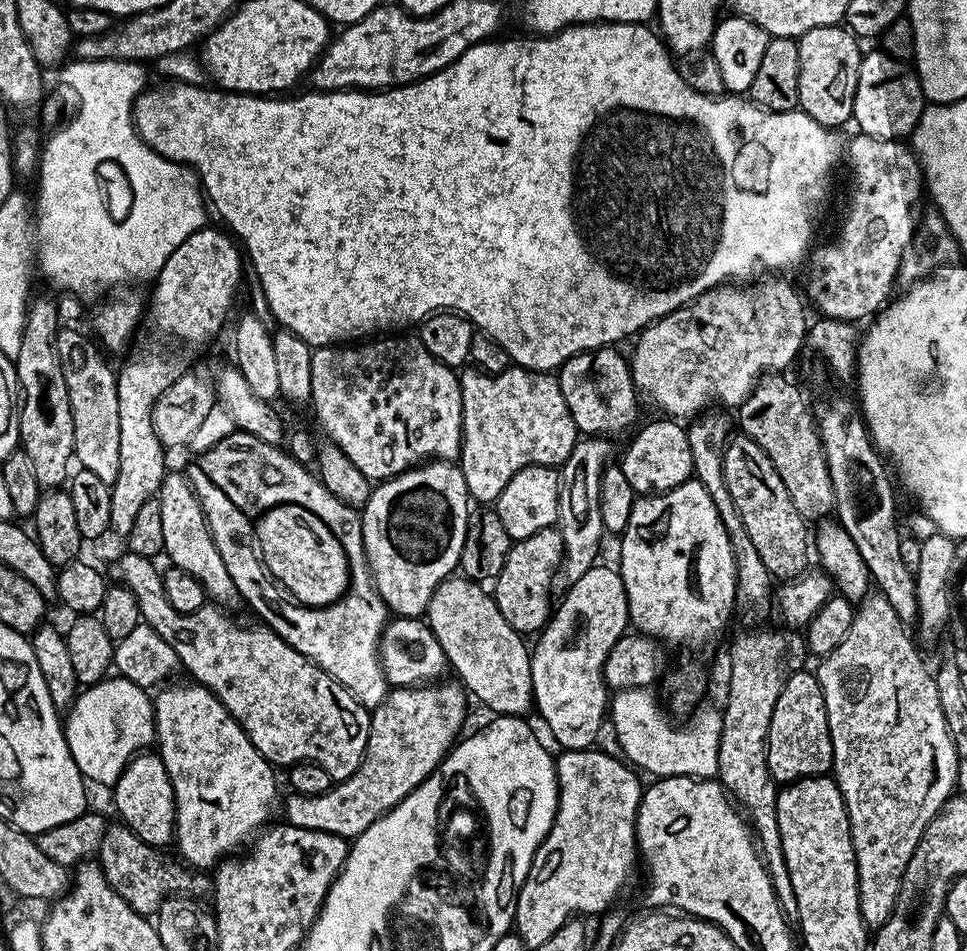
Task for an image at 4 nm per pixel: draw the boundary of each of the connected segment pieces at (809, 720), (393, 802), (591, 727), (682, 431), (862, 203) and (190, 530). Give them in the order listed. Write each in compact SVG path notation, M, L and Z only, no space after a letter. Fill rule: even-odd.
M811 671L793 672L786 686L782 686L782 694L778 694L774 718L770 718L768 765L770 774L780 786L832 772L832 739L826 718L826 702L822 686Z
M433 682L415 688L392 688L384 701L377 708L371 709L370 734L358 770L354 770L354 774L350 774L348 780L339 781L329 792L321 796L289 795L289 800L285 804L283 801L282 804L283 819L306 830L355 838L362 835L370 826L374 826L374 822L378 822L378 818L382 818L394 806L398 806L402 798L411 794L431 772L439 768L441 760L448 755L461 735L460 727L468 716L470 696L459 683L444 683Z
M594 566L578 578L578 582L567 585L564 601L555 605L554 611L542 631L535 637L536 648L531 649L532 699L535 711L548 723L552 736L564 750L592 748L600 736L600 727L605 727L610 712L610 689L604 682L604 663L614 650L614 642L629 631L628 599L624 583L615 567Z
M672 418L656 419L660 420L650 421L629 442L628 449L624 452L624 460L621 459L618 464L634 492L640 496L669 492L693 479L687 427Z
M856 134L849 144L847 141L846 164L847 160L848 168L852 171L852 181L848 184L848 205L844 208L844 217L840 220L836 237L821 248L816 246L811 249L810 259L806 264L807 299L816 303L821 317L859 322L858 320L867 321L875 317L876 313L889 303L888 294L892 290L892 283L897 283L904 253L911 249L916 228L926 212L926 185L916 153L907 143L898 140L883 140Z
M169 471L160 487L158 499L162 506L163 555L168 556L167 563L173 568L181 568L194 574L194 578L198 578L198 582L204 587L204 595L209 601L220 606L232 606L228 604L238 600L234 578L230 578L226 565L218 554L218 547L215 546L212 532L208 528L208 520L204 517L200 500L196 497L187 475L183 471Z

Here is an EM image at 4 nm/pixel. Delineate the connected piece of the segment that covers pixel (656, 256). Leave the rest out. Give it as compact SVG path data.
M601 22L601 23L599 23L599 24L577 24L577 25L575 25L575 26L573 26L573 27L571 27L571 28L564 28L564 29L562 29L562 30L561 30L561 31L560 31L560 32L554 32L554 33L551 33L551 34L536 34L536 35L533 35L533 36L532 36L532 37L531 37L531 38L528 38L528 39L532 39L532 40L500 40L500 39L501 39L501 38L492 38L492 39L489 39L489 40L488 40L488 41L487 41L487 42L485 42L485 43L483 43L483 44L475 44L475 46L474 46L474 47L473 47L473 48L471 48L471 49L470 49L470 50L466 50L466 54L462 54L462 55L461 55L461 56L460 56L460 57L458 57L458 58L457 58L457 60L456 60L456 61L455 61L455 62L453 62L453 64L451 64L451 65L450 65L450 66L446 66L446 67L445 67L445 68L444 68L444 69L442 69L442 71L440 71L440 72L435 72L435 73L434 73L434 74L433 74L433 76L424 76L424 77L423 77L423 78L421 78L421 80L415 80L415 81L414 81L414 82L413 82L413 84L401 84L401 85L400 85L400 87L399 87L399 88L385 88L385 89L383 89L383 90L345 90L345 91L342 91L342 92L322 92L322 91L319 91L319 90L308 90L308 93L306 93L306 94L305 94L305 96L300 96L300 97L298 97L298 98L297 98L297 100L284 100L284 99L288 99L288 98L269 98L269 97L268 97L268 96L267 96L267 95L264 95L264 94L249 94L249 93L247 93L247 92L225 92L225 91L223 91L223 90L217 90L217 89L216 89L216 88L215 88L215 87L212 87L212 88L213 88L213 89L212 89L212 88L208 88L208 87L209 87L209 86L201 86L201 85L198 85L198 84L181 84L181 83L179 83L179 82L176 82L176 83L173 83L173 84L172 84L172 85L171 85L171 86L168 86L168 87L172 87L172 88L152 88L152 87L149 87L149 88L148 88L148 89L147 89L147 90L145 90L145 91L143 91L143 92L141 92L141 93L140 93L140 95L139 95L139 96L137 96L137 98L136 98L136 102L135 102L135 104L133 104L133 105L132 105L132 122L133 122L133 124L135 124L135 125L136 125L136 132L137 132L137 133L138 133L138 135L140 135L140 138L141 138L141 140L143 140L143 141L144 141L144 143L145 143L145 144L147 144L147 145L148 145L148 147L150 147L150 148L152 148L152 149L154 149L154 151L155 151L155 152L156 152L156 153L157 153L157 154L158 154L158 155L159 155L159 156L164 156L164 157L166 157L166 158L167 158L167 160L172 160L172 161L173 161L173 162L175 162L175 164L182 164L182 165L185 165L185 166L187 166L187 167L188 167L188 168L189 168L189 169L192 169L192 170L194 170L194 172L195 172L195 175L196 175L196 176L197 176L197 177L198 177L198 183L199 183L199 185L200 185L200 187L201 187L201 189L202 189L202 191L203 191L203 193L204 193L204 195L205 195L205 197L206 197L206 200L207 200L207 203L208 203L208 204L209 204L209 205L211 205L211 207L212 207L212 204L213 204L213 206L214 206L214 207L216 207L216 212L217 212L217 214L218 214L218 215L220 215L220 216L221 216L221 218L222 218L222 219L224 219L224 220L225 220L225 222L224 222L224 221L223 221L223 223L224 223L224 224L225 224L225 225L226 225L226 228L227 228L227 231L228 231L228 232L229 232L229 233L231 233L231 235L232 235L232 236L233 236L233 237L235 237L235 239L236 239L236 240L237 240L237 241L239 241L239 243L240 243L240 244L241 244L241 245L242 245L242 248L243 248L243 251L244 251L244 252L245 252L245 253L246 253L246 256L247 256L247 259L248 259L248 260L249 260L249 261L250 261L250 268L251 268L251 271L252 271L252 268L253 268L253 270L254 270L254 271L256 271L256 276L257 276L257 278L258 278L258 279L260 279L260 288L259 288L259 291L260 291L260 292L261 292L261 293L262 293L262 295L264 295L264 297L265 297L265 298L266 298L266 302L267 302L267 303L268 303L268 308L269 308L269 309L270 309L270 311L271 311L271 312L272 312L272 318L273 318L273 321L275 321L275 323L276 323L276 324L277 324L277 325L279 325L279 327L282 327L282 328L288 328L288 329L289 329L289 330L291 330L291 332L293 332L293 333L294 333L294 334L298 334L298 338L302 338L302 339L303 339L303 340L304 340L304 341L305 341L305 342L306 342L306 343L307 343L307 344L310 344L310 345L313 345L313 346L315 346L315 347L316 347L316 348L327 348L327 347L329 347L329 346L340 346L340 345L343 345L343 344L344 344L344 343L345 343L345 342L356 342L356 341L359 341L359 340L360 340L360 339L361 339L361 338L372 338L372 337L375 337L375 336L376 336L376 335L377 335L377 333L379 333L379 332L376 332L376 331L378 331L378 330L379 330L379 328L388 328L388 329L384 329L384 330L400 330L400 329L403 329L403 328L400 328L400 327L402 327L402 326L403 326L403 324L412 324L412 326L416 326L416 325L419 325L419 323L420 323L420 321L422 321L422 320L425 320L425 319L426 319L426 317L428 317L428 316L431 316L431 315L432 315L432 313L433 313L433 312L442 312L442 311L445 311L445 310L447 310L447 311L449 311L449 312L455 312L455 313L457 313L457 314L459 314L459 315L461 315L461 316L465 316L465 317L466 317L466 318L467 318L467 319L468 319L468 320L469 320L469 321L470 321L470 322L471 322L471 324L472 324L472 325L473 325L473 326L475 326L475 327L476 327L476 328L477 328L477 329L479 329L479 331L481 331L481 332L484 332L484 333L485 333L485 334L487 334L487 335L488 335L488 336L489 336L489 337L490 337L490 338L494 338L494 342L498 342L498 346L502 346L502 350L506 350L506 354L507 354L507 355L508 355L508 358L509 358L509 361L511 361L511 363L512 363L512 364L513 364L513 365L515 365L515 367L518 367L518 368L528 368L528 369L529 369L529 370L531 370L531 371L532 371L532 372L551 372L551 373L555 373L555 372L556 372L556 371L557 371L557 370L558 370L558 369L560 369L560 368L561 368L561 367L562 367L562 366L563 366L563 365L564 365L564 364L565 364L565 363L566 363L566 361L568 361L568 360L569 360L569 359L570 359L570 358L574 358L574 354L578 354L578 353L579 353L579 352L593 352L593 350L594 350L594 349L596 349L596 348L606 348L606 347L609 347L609 346L616 346L616 345L619 345L619 344L620 344L620 343L621 343L621 342L620 342L620 341L619 341L619 340L624 340L624 339L626 339L626 338L627 338L627 336L629 336L629 338L632 338L632 337L635 337L635 336L636 336L636 335L637 335L637 333L639 333L639 332L640 332L640 331L641 331L641 330L643 330L643 329L645 329L645 328L647 328L647 327L648 327L648 325L650 325L650 324L653 324L653 323L654 323L654 322L655 322L655 320L661 320L661 319L662 319L662 317L664 317L664 316L665 316L665 315L666 315L666 314L670 314L670 313L671 313L671 312L673 312L673 311L674 311L674 310L678 310L678 309L679 309L679 308L681 308L681 307L682 307L682 305L683 305L683 304L689 304L689 302L691 302L691 301L692 301L692 300L697 300L697 299L698 299L698 297L699 297L699 296L701 296L701 295L702 295L702 293L704 293L704 292L709 292L709 291L710 291L710 290L711 290L711 289L712 289L712 288L718 288L718 287L721 287L721 286L724 286L724 285L727 285L727 284L728 284L728 283L729 283L729 282L748 282L748 281L751 281L751 280L752 280L752 279L753 279L753 278L756 278L756 277L759 277L759 276L760 276L760 275L761 275L761 274L764 274L764 273L767 273L767 272L764 272L764 271L766 271L766 270L767 270L767 268L770 268L770 269L771 269L771 270L772 270L772 271L774 271L774 272L771 272L771 273L774 273L774 274L776 274L776 273L779 273L779 272L776 272L776 271L778 271L778 270L779 270L779 268L792 268L792 267L794 267L794 266L795 266L795 264L800 264L800 263L801 263L801 264L800 264L800 265L803 265L803 264L804 264L804 263L805 263L805 260L806 260L806 257L807 257L807 256L808 256L808 255L809 255L809 252L810 252L810 249L811 249L811 248L812 248L812 247L813 247L813 244L814 244L814 241L812 241L812 227L814 227L814 226L815 226L815 224L816 224L816 219L818 219L818 218L819 218L819 216L820 216L820 211L822 211L822 210L823 210L823 208L824 208L824 203L826 203L826 202L827 202L827 200L828 200L828 191L830 191L830 190L831 190L831 188L832 188L832 171L834 171L834 170L835 170L835 168L836 168L836 163L838 163L838 162L839 162L839 160L840 160L840 163L841 163L841 160L842 160L842 140L841 140L841 144L840 144L840 135L841 135L841 133L840 133L840 132L839 132L839 131L836 131L836 130L829 130L829 129L826 129L826 128L823 128L823 127L822 127L822 125L821 125L821 124L819 124L819 123L818 123L818 122L814 122L814 118L810 118L810 117L809 117L809 116L808 116L808 115L807 115L807 114L806 114L806 113L804 113L804 112L802 112L802 111L799 111L799 110L797 110L797 111L794 111L794 112L767 112L767 111L766 111L766 109L764 109L764 108L760 108L760 107L759 107L759 106L757 106L757 104L754 104L754 103L752 103L752 101L751 101L751 99L748 99L748 98L741 98L741 97L740 97L740 96L739 96L739 95L736 95L736 94L723 94L723 95L719 95L719 96L707 96L707 95L706 95L706 94L704 94L704 93L699 93L699 92L698 92L698 90L694 90L694 89L691 89L691 88L690 88L690 86L688 86L688 85L687 85L687 84L686 84L686 82L684 82L684 81L683 81L683 80L682 80L682 78L681 78L681 77L680 77L680 74L679 74L679 70L678 70L678 68L677 68L677 65L676 65L676 64L675 64L675 63L674 63L674 61L673 61L673 62L672 62L672 60L673 60L673 57L672 57L672 56L671 56L671 55L670 55L670 52L669 52L669 49L668 49L668 48L667 48L667 47L666 47L666 45L665 45L665 42L664 42L664 40L663 40L663 39L661 39L661 37L660 37L660 36L659 36L659 35L657 35L657 33L656 33L656 32L655 32L655 31L653 31L653 32L654 32L654 33L652 33L652 32L651 32L651 30L650 30L650 29L648 29L648 26L645 26L645 25L644 25L644 24L605 24L605 23L603 23L603 22Z

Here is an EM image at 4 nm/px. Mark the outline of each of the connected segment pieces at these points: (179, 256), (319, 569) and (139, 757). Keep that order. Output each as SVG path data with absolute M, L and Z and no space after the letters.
M223 227L198 229L162 266L152 288L152 301L146 304L146 320L160 336L200 348L224 328L228 311L236 300L240 279L246 272L246 260L239 243Z
M300 504L293 508L276 508L276 512L260 524L260 540L264 540L264 552L268 552L272 572L276 572L300 600L324 604L324 600L332 600L332 596L344 588L344 556L340 556L336 540L324 532L320 520L312 520L308 512L300 512Z
M145 750L135 756L124 767L124 772L114 785L116 791L116 812L119 819L142 842L157 850L164 850L167 844L173 843L176 835L176 799L174 786L166 766L155 751Z

